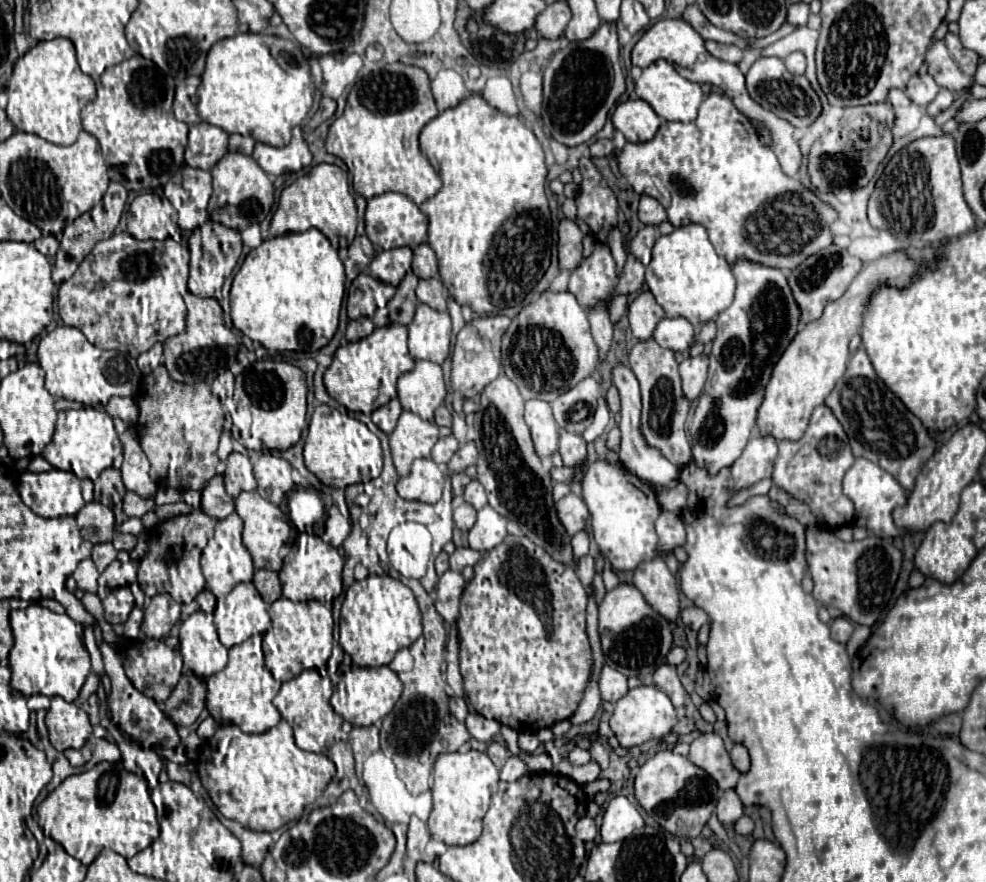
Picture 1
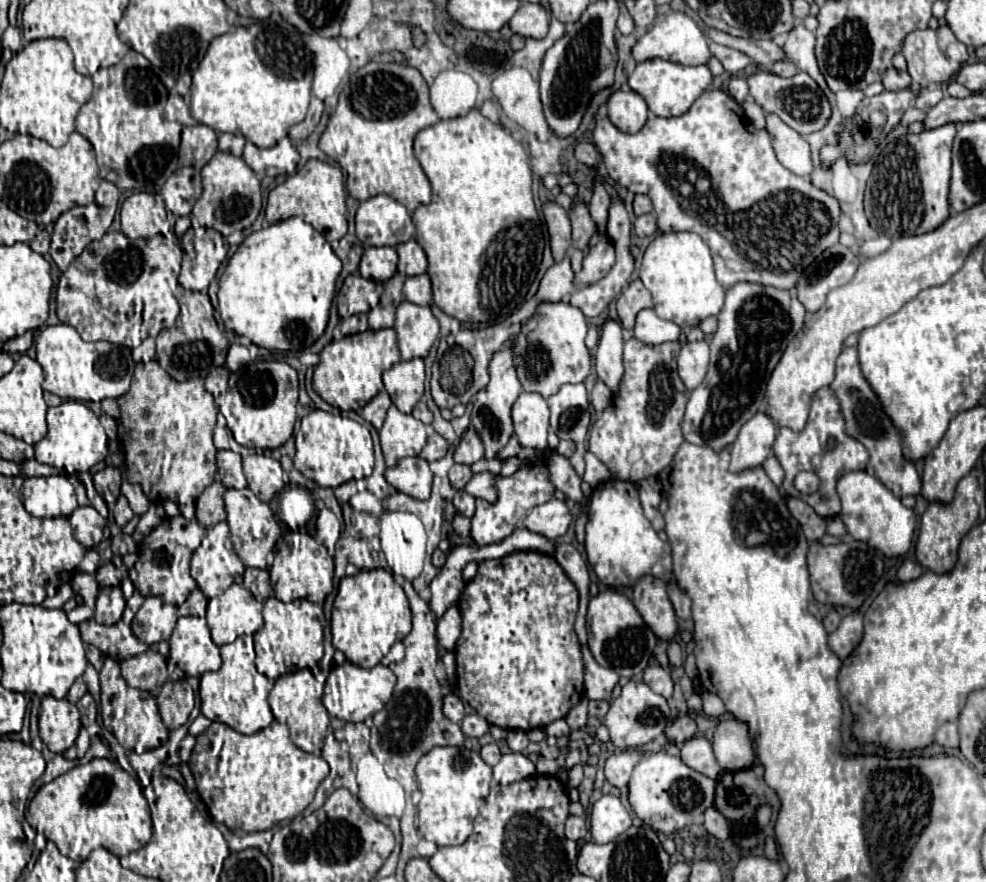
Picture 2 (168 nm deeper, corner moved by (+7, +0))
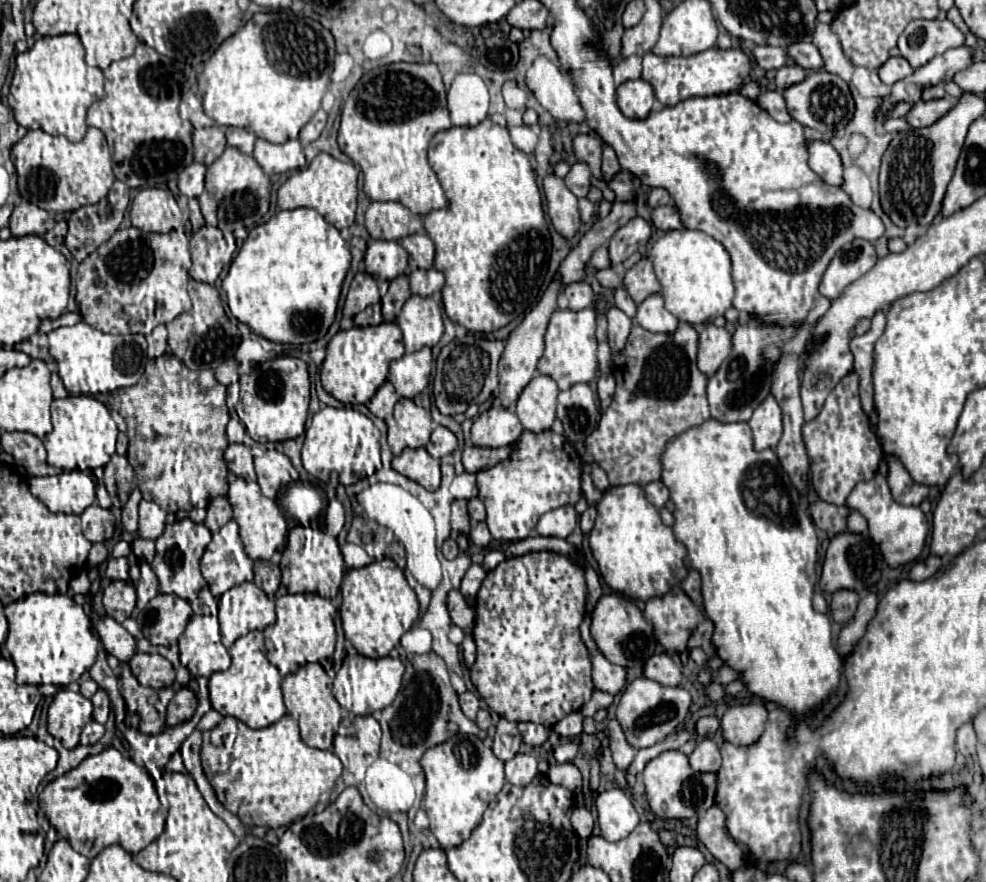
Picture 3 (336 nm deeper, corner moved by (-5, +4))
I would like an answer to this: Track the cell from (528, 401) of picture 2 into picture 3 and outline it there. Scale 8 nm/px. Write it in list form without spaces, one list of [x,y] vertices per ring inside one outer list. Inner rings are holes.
[[[536,374],[516,400],[516,416],[530,432],[544,432],[556,418],[558,386],[550,376]]]

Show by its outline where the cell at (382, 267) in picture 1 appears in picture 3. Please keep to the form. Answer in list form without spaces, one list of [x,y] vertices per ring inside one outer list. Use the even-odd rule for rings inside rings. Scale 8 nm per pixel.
[[[370,240],[364,254],[366,272],[376,280],[394,280],[408,270],[408,252],[398,242]]]

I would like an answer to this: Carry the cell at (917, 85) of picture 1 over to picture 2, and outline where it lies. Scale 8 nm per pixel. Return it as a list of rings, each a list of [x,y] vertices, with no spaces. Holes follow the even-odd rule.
[[[890,68],[884,72],[884,78],[882,78],[882,84],[886,90],[892,90],[892,92],[898,92],[898,90],[904,90],[904,88],[910,88],[912,86],[912,78],[908,72],[900,72],[896,68]]]

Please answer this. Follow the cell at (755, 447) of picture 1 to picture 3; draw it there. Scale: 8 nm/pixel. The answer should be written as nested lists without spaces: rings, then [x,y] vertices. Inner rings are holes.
[[[772,394],[764,398],[764,402],[754,410],[750,418],[750,428],[754,432],[754,448],[774,448],[782,436],[782,412]]]

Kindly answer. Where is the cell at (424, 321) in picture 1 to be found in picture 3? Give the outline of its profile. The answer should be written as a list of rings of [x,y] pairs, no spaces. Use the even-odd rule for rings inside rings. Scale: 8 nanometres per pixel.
[[[410,296],[398,314],[396,324],[402,330],[406,352],[416,352],[422,346],[436,346],[444,334],[440,306],[432,296]]]

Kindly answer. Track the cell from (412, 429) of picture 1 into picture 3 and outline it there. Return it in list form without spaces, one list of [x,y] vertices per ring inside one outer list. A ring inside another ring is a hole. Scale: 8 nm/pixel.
[[[400,398],[394,406],[394,424],[388,426],[388,444],[392,454],[400,454],[404,448],[422,448],[428,444],[430,434],[432,434],[434,422],[428,410],[424,410],[422,406],[416,406],[410,398]]]

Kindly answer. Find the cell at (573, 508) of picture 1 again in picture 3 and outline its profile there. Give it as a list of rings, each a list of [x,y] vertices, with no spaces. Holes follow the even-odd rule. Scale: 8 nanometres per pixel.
[[[560,506],[556,510],[550,510],[542,514],[536,532],[540,536],[556,536],[556,538],[566,538],[578,524],[578,514],[572,506]]]

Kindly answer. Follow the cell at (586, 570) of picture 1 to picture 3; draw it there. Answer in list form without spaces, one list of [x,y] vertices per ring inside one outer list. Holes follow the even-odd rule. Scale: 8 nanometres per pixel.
[[[452,590],[448,594],[448,610],[450,610],[450,618],[452,618],[452,624],[462,628],[464,634],[472,634],[474,630],[474,606],[466,602],[466,598],[458,592],[458,590]]]

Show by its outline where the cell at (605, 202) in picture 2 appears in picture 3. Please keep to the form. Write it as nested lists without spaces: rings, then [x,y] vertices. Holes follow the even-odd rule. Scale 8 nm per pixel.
[[[602,144],[602,174],[604,174],[606,182],[608,182],[618,170],[620,170],[620,164],[618,164],[616,152],[612,150],[612,146]]]

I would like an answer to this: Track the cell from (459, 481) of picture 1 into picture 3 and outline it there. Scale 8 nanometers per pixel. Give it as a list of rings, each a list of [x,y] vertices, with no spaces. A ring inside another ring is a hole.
[[[466,446],[462,452],[462,464],[466,468],[466,472],[480,472],[486,470],[502,460],[506,460],[512,452],[512,446],[504,446],[504,448],[482,448],[482,446]]]

